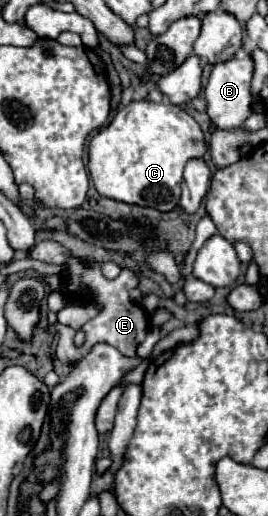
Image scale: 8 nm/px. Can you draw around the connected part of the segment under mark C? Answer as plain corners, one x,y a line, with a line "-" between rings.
132,101
90,139
88,153
88,169
102,197
172,211
180,201
182,171
190,159
204,157
206,141
200,125
182,107

